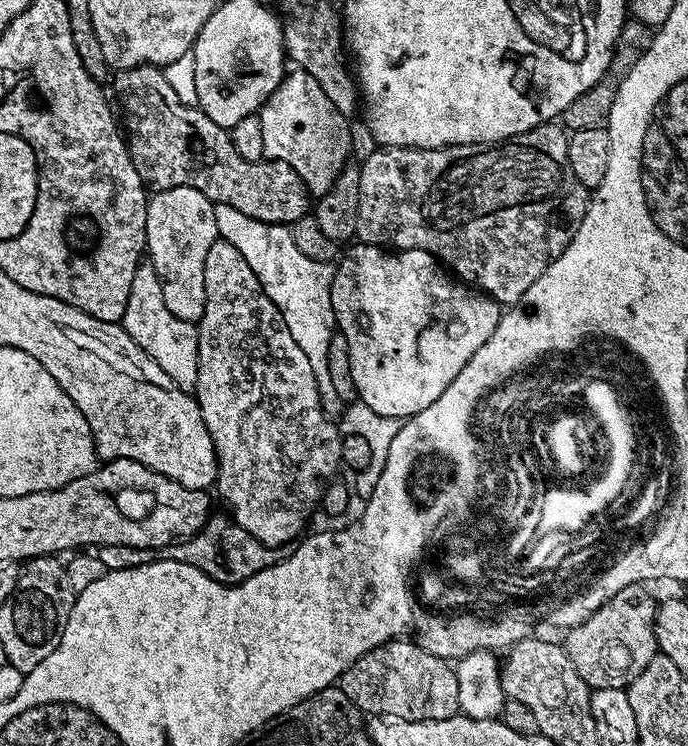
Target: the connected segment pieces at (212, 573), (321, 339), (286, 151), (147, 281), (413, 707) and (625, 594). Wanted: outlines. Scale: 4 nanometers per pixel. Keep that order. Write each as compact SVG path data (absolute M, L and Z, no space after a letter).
M213 514L208 517L206 523L202 526L200 532L194 533L186 540L181 540L174 544L167 544L161 548L131 548L130 546L100 546L95 549L94 555L98 557L107 571L126 570L134 566L142 566L150 562L158 562L159 560L169 560L170 562L186 562L190 566L194 566L198 570L202 570L202 574L206 574L210 578L214 578L220 584L241 584L246 578L250 578L254 574L258 574L262 570L266 570L270 566L274 566L278 562L282 562L287 558L289 549L287 547L271 548L262 542L258 542L258 538L254 538L254 534L246 534L246 530L242 530L242 526L238 526L227 514Z
M216 205L216 234L221 240L228 240L238 249L238 254L246 258L250 270L258 278L262 290L278 306L294 342L306 354L310 362L310 370L314 370L314 378L318 382L318 394L325 405L332 406L338 401L334 390L334 381L330 379L330 342L337 331L336 315L332 305L332 283L336 277L336 264L314 262L314 258L306 258L298 245L294 243L294 234L286 224L267 224L254 218L246 218L234 206Z
M293 67L258 115L265 157L294 166L294 170L298 170L298 178L306 182L313 197L327 194L346 167L344 159L348 156L352 136L348 133L349 121L337 110L334 102L326 98L318 81L306 74L306 70Z
M151 262L140 263L138 270L134 274L134 282L130 285L130 298L126 302L126 314L122 321L122 327L128 331L130 338L134 338L136 345L150 359L158 362L158 366L162 366L162 370L166 370L166 374L170 374L170 378L176 383L178 388L185 390L195 389L198 382L199 327L191 320L183 320L174 314L170 314L170 310L166 306L166 298L162 298L162 282L158 278L158 274Z
M412 638L388 640L382 646L362 654L340 675L338 686L354 702L361 713L372 718L390 720L441 720L460 712L458 706L458 678L456 669L449 661L438 658L416 643Z
M631 584L626 586L626 590L618 590L618 594L608 596L605 603L586 618L586 622L567 629L565 636L568 637L562 640L562 647L589 689L627 689L658 655L654 634L658 600L646 589L639 584Z

